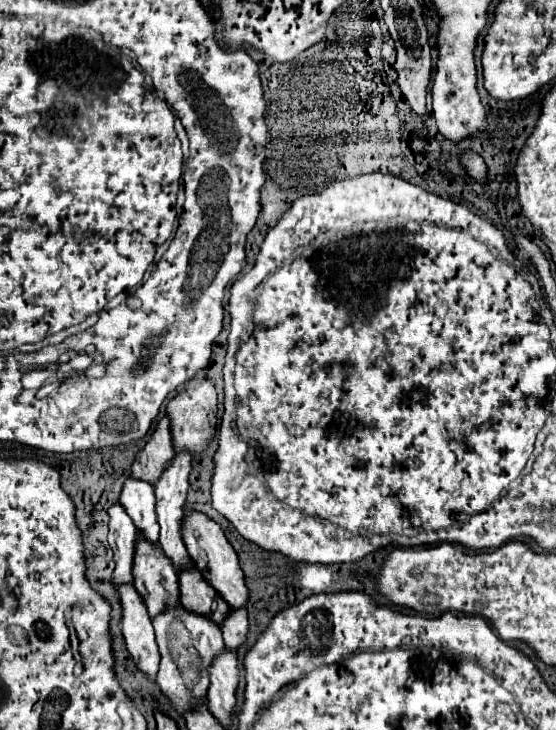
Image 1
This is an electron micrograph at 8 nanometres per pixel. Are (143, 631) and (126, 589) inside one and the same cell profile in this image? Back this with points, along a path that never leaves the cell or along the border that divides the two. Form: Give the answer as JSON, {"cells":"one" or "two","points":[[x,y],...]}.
{"cells":"one","points":[[136,628]]}

